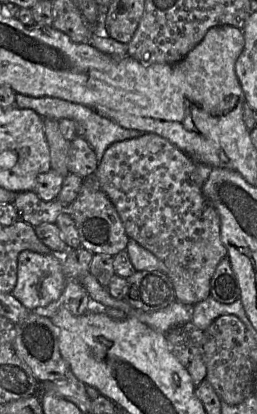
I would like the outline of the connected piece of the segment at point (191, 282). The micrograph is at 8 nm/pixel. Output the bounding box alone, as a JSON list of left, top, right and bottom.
[93,133,227,305]

